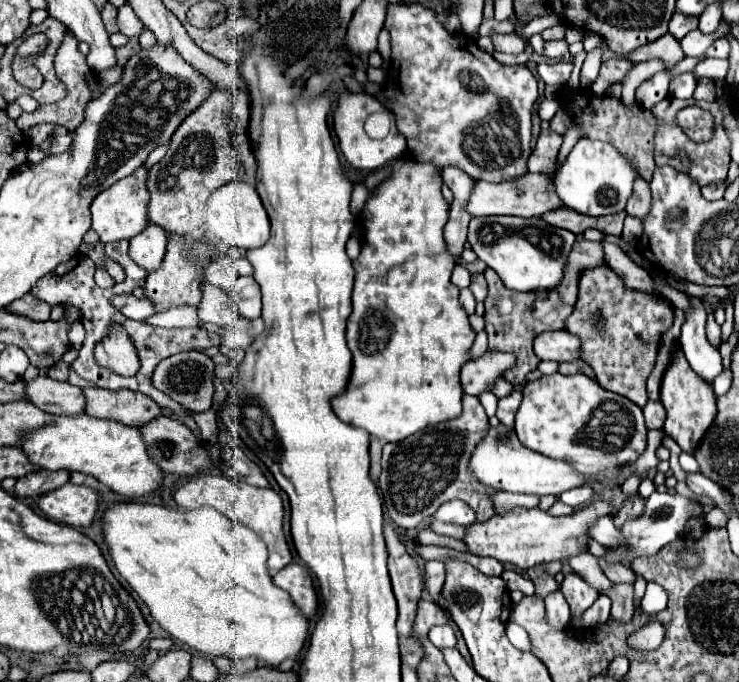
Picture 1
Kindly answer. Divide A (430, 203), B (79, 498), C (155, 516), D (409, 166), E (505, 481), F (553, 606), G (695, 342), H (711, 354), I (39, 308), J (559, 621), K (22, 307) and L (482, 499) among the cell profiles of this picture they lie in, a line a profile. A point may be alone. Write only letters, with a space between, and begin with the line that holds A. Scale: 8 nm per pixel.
A D
B
C
E
F J
G H
I K
L

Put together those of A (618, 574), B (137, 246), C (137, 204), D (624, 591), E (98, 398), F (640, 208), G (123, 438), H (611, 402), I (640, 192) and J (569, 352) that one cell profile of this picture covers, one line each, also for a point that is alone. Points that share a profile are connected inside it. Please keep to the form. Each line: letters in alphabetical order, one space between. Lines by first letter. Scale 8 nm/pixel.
A
B
C
D
E
F I
G
H
J

